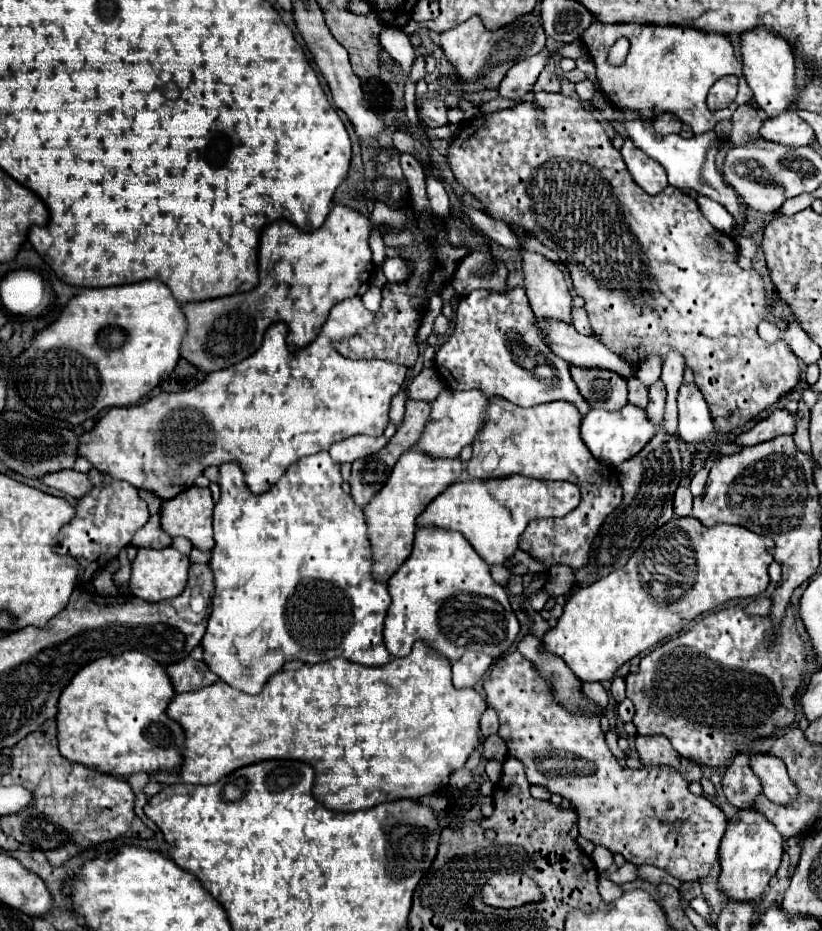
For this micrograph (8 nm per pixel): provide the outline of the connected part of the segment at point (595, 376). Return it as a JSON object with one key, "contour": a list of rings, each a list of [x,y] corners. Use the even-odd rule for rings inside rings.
{"contour":[[[569,365],[571,377],[591,407],[617,411],[627,405],[627,381],[613,371],[585,371],[585,367]]]}

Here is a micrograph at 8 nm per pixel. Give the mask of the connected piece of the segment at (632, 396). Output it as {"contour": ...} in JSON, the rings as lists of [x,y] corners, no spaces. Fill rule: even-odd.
{"contour":[[[629,379],[629,403],[631,405],[639,405],[639,407],[647,407],[647,387],[637,379]]]}

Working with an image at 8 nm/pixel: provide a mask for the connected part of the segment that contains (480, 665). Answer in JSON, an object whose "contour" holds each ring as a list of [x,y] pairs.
{"contour":[[[465,651],[465,655],[453,663],[453,685],[457,689],[473,687],[491,667],[493,659],[485,653]]]}

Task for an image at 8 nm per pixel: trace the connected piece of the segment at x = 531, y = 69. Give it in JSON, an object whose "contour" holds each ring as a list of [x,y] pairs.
{"contour":[[[535,55],[525,61],[515,63],[503,77],[499,85],[499,95],[511,101],[519,101],[523,95],[533,91],[533,85],[547,61],[549,61],[547,55]]]}

